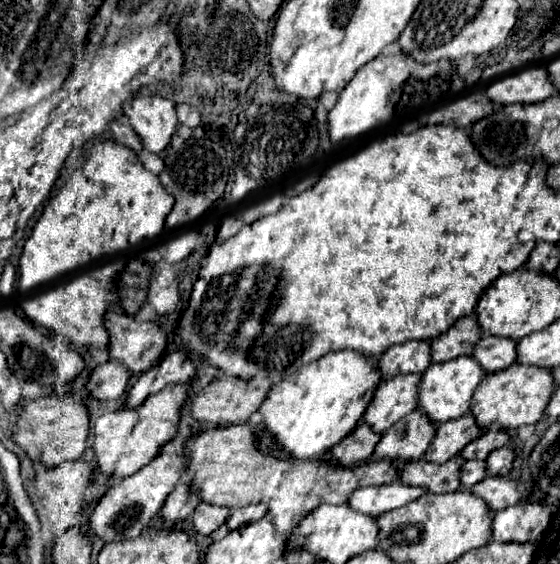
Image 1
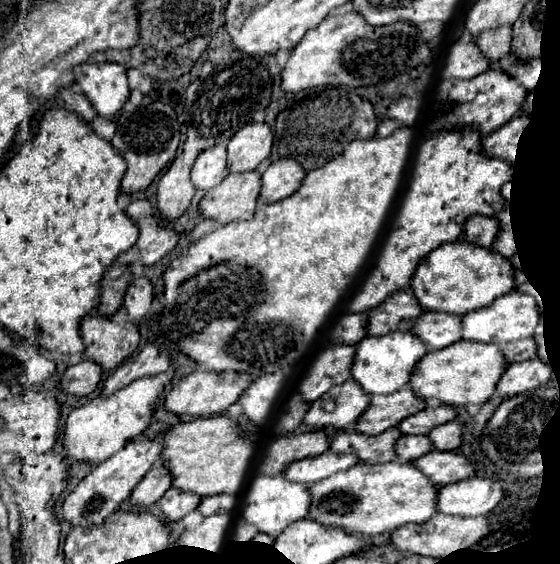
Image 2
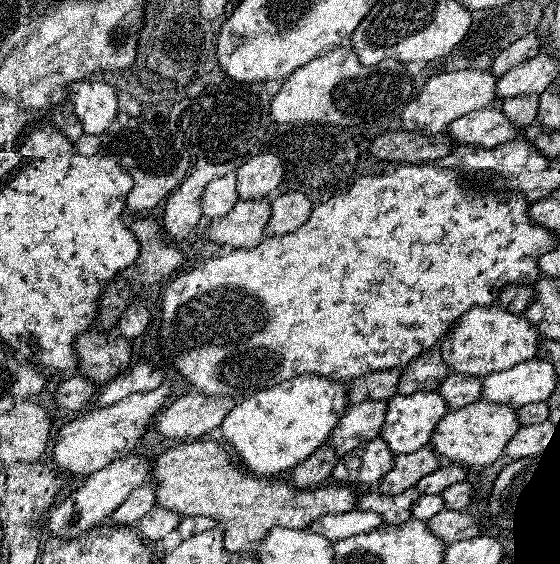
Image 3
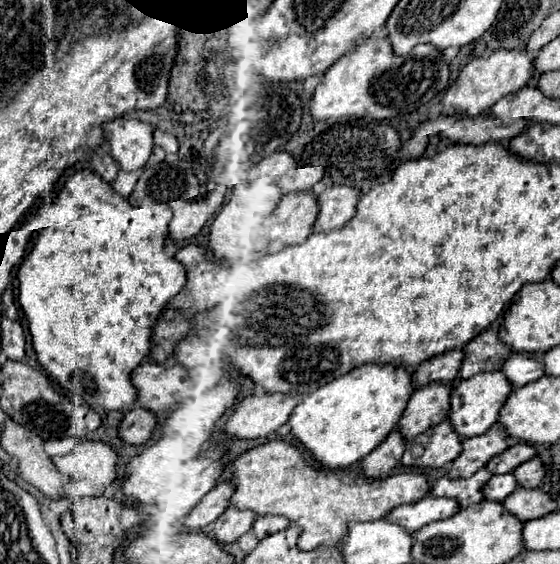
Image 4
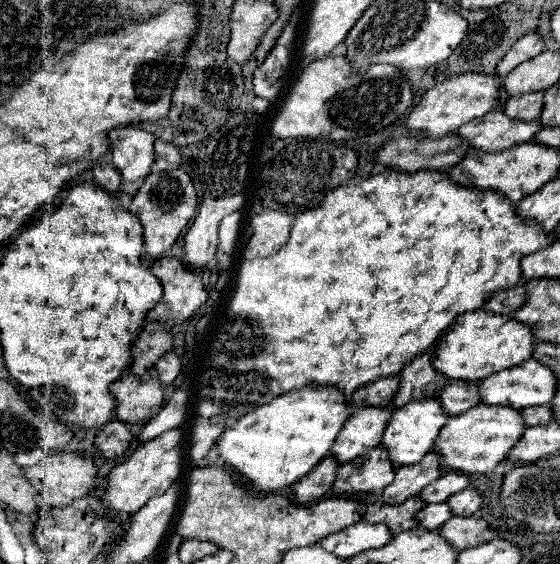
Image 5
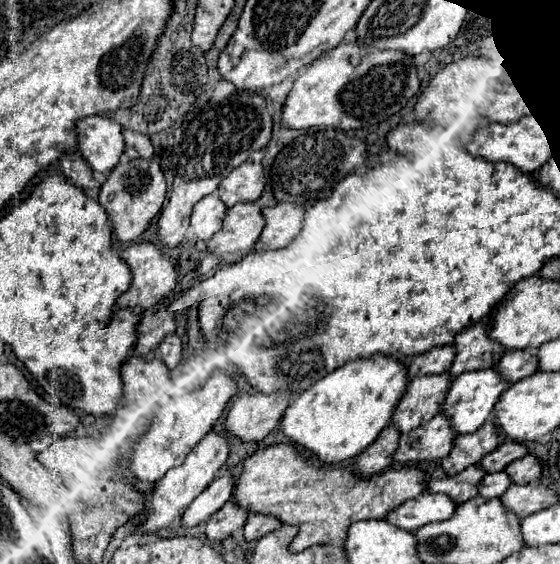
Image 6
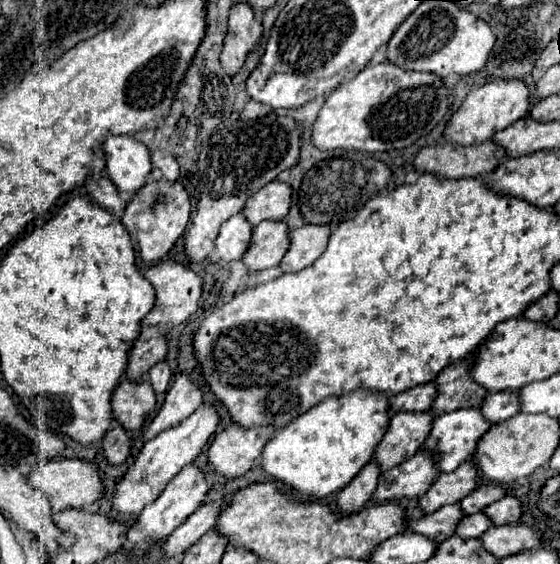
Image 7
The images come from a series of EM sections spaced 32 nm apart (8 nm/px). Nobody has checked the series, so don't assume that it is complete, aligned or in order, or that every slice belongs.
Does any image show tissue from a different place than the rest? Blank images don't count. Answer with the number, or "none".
none

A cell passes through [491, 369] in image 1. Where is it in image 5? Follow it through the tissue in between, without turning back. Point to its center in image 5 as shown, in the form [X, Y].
[457, 398]

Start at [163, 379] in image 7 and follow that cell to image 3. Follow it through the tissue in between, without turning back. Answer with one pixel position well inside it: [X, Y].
[134, 322]

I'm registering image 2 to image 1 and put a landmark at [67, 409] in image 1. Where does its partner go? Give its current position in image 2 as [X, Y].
[34, 406]

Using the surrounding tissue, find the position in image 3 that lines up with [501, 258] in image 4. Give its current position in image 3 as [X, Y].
[453, 279]

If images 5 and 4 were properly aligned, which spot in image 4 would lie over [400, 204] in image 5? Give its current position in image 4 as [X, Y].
[469, 176]

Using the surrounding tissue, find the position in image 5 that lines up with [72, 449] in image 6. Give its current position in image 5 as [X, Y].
[62, 463]

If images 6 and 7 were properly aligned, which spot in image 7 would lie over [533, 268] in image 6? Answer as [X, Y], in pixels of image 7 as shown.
[513, 310]

